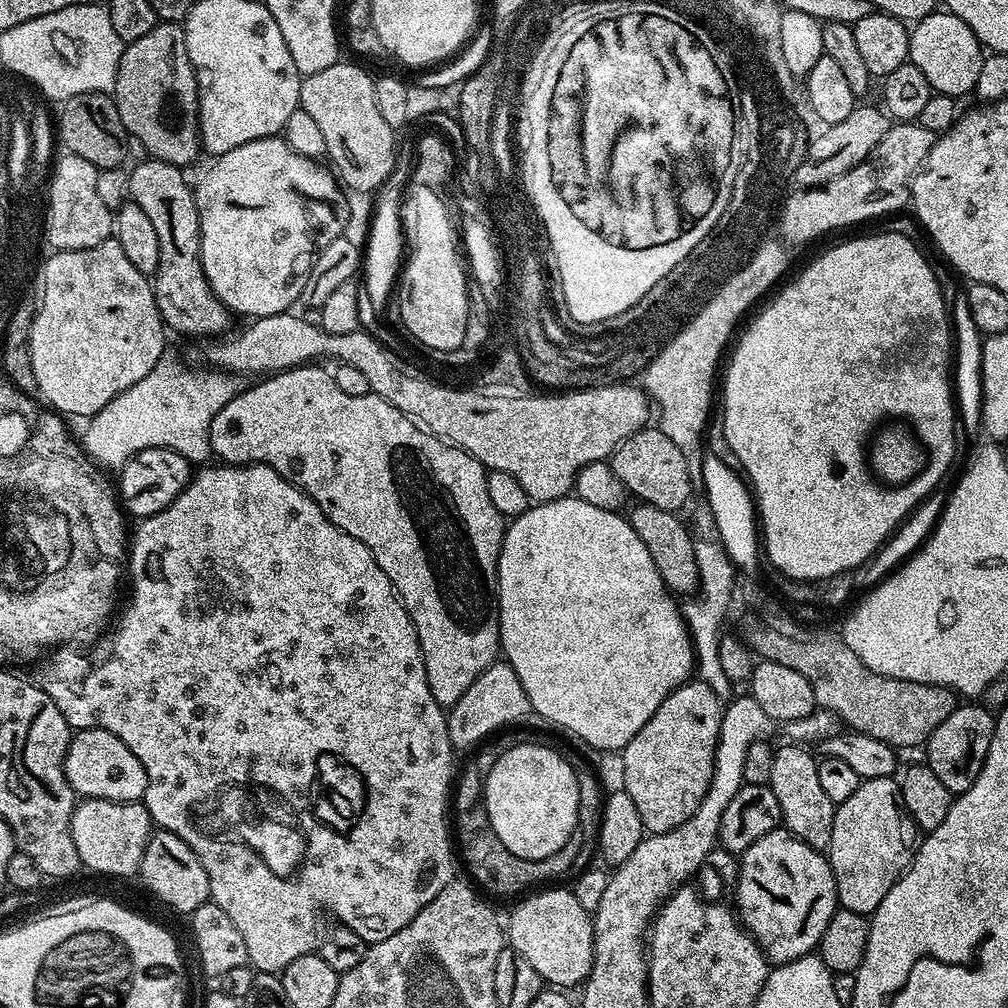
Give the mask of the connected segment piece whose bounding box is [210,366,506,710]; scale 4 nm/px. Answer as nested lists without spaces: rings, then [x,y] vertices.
[[[301,366],[298,368],[285,368],[283,372],[265,375],[257,382],[253,388],[245,387],[237,392],[218,414],[214,414],[214,422],[210,422],[210,446],[212,447],[212,456],[217,461],[226,464],[265,464],[270,466],[282,478],[289,480],[294,486],[298,486],[350,538],[358,538],[362,546],[374,554],[374,562],[382,566],[386,578],[390,578],[392,589],[400,597],[402,606],[406,614],[412,619],[414,630],[418,634],[418,642],[422,650],[422,658],[426,666],[426,678],[430,686],[430,694],[434,694],[434,702],[438,702],[441,708],[447,710],[452,707],[466,690],[470,690],[470,682],[482,674],[491,664],[497,663],[500,651],[500,611],[496,601],[496,563],[502,550],[504,541],[504,530],[506,527],[506,518],[494,510],[494,502],[490,502],[490,490],[486,490],[488,481],[488,472],[478,458],[471,456],[469,452],[464,452],[457,448],[455,444],[448,443],[447,440],[440,439],[433,432],[421,426],[412,417],[408,416],[398,406],[394,406],[388,400],[381,396],[369,394],[354,398],[351,394],[345,394],[334,382],[332,372],[329,369],[320,368],[324,366]]]

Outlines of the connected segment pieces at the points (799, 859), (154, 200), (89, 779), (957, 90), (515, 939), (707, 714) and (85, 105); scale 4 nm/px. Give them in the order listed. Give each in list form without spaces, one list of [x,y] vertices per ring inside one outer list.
[[[781,826],[770,834],[762,834],[754,846],[739,853],[740,873],[734,897],[734,908],[740,923],[760,943],[760,949],[773,965],[785,964],[794,958],[802,958],[817,951],[826,922],[836,913],[836,883],[827,855],[819,848],[811,848],[793,832]]]
[[[144,158],[144,161],[137,166],[136,169],[131,169],[128,178],[128,194],[131,203],[142,206],[142,210],[146,210],[146,218],[150,218],[150,222],[154,222],[154,231],[158,234],[158,270],[154,277],[154,291],[156,293],[156,305],[160,311],[160,317],[165,322],[165,325],[169,329],[172,328],[176,332],[181,332],[184,336],[208,336],[207,338],[216,338],[221,334],[229,331],[230,325],[228,325],[228,319],[230,319],[230,313],[228,307],[219,300],[214,293],[212,293],[212,287],[210,282],[206,278],[206,274],[202,270],[202,262],[200,261],[200,219],[198,218],[198,206],[196,205],[196,194],[193,185],[188,185],[188,180],[183,176],[181,165],[171,164],[170,162],[162,162],[161,160],[153,160],[151,158]]]
[[[85,728],[73,735],[64,759],[64,777],[77,797],[90,800],[140,802],[146,790],[146,770],[142,770],[142,762],[134,758],[117,736],[101,728]]]
[[[937,10],[926,18],[915,21],[908,34],[908,58],[911,64],[918,66],[926,74],[933,93],[941,96],[963,98],[971,93],[978,82],[978,70],[982,70],[986,52],[980,40],[953,12]]]
[[[548,886],[545,892],[536,890],[525,895],[520,905],[512,912],[512,917],[506,920],[507,943],[544,980],[545,985],[555,986],[560,990],[569,990],[583,985],[592,969],[594,958],[594,934],[592,933],[592,916],[578,903],[578,898],[565,888]]]
[[[689,679],[664,699],[662,706],[654,710],[650,722],[623,748],[622,788],[634,798],[645,833],[674,830],[698,810],[710,786],[723,714],[722,700],[716,691],[704,680]]]
[[[95,92],[94,94],[80,94],[75,95],[74,98],[68,99],[63,103],[63,108],[61,114],[60,114],[60,122],[58,118],[58,125],[56,128],[57,135],[60,134],[60,140],[61,142],[67,147],[65,148],[71,155],[78,156],[80,158],[85,158],[88,162],[90,162],[92,165],[94,165],[98,170],[101,168],[104,169],[112,169],[121,167],[123,165],[123,158],[126,154],[126,144],[130,142],[129,137],[127,135],[127,132],[125,130],[125,127],[122,126],[122,120],[121,115],[118,114],[117,106],[115,101],[107,94],[107,93],[101,93],[101,92]]]

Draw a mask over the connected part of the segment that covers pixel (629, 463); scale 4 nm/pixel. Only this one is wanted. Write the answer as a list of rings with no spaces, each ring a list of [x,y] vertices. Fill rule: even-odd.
[[[645,426],[626,438],[612,453],[610,463],[617,481],[629,493],[632,491],[637,501],[658,506],[658,510],[679,513],[680,507],[688,499],[693,499],[686,458],[682,458],[682,450],[678,450],[678,446],[674,446],[674,442],[670,442],[670,438],[666,438],[659,427]]]

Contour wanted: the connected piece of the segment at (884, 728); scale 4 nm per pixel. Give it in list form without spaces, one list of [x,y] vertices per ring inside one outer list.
[[[767,629],[766,636],[763,659],[782,662],[782,666],[798,670],[798,674],[810,682],[817,705],[825,712],[833,712],[841,725],[870,738],[878,738],[878,742],[886,742],[897,750],[919,749],[927,744],[930,734],[934,734],[958,706],[957,693],[950,688],[906,682],[870,670],[870,666],[846,646],[839,631],[808,630],[803,638],[793,639]]]

